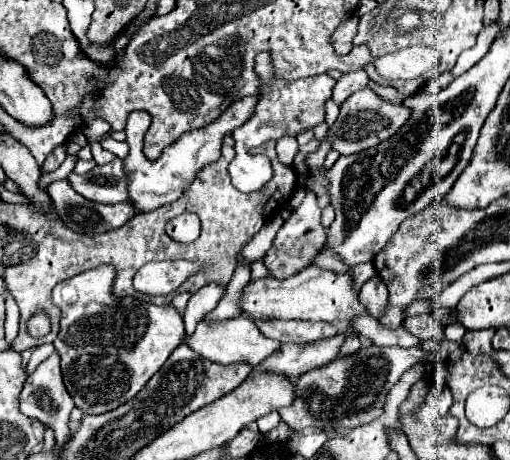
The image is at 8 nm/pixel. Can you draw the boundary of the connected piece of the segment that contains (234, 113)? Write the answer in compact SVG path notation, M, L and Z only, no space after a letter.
M243 97L239 101L235 101L227 111L221 113L219 119L215 119L213 123L209 123L203 129L185 133L179 141L173 143L173 147L167 147L165 153L157 159L157 161L149 161L143 155L143 135L151 125L151 115L147 111L133 111L127 117L127 143L129 143L129 155L123 159L123 171L127 171L127 195L129 195L129 203L135 203L135 211L137 215L143 211L153 211L161 205L167 205L175 199L181 197L183 191L187 191L187 187L191 185L195 173L215 161L219 157L219 147L221 147L221 139L223 135L235 131L239 125L243 125L251 115L253 115L253 107L255 107L257 97Z

